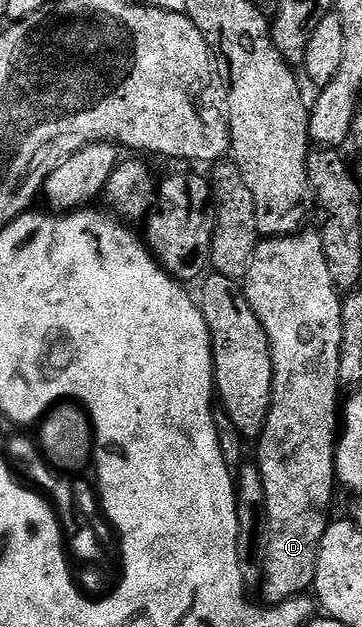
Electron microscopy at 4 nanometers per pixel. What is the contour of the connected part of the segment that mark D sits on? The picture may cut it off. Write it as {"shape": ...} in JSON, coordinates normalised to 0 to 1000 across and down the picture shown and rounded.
{"shape":[[[826,368],[804,378],[749,378],[715,383],[707,400],[691,415],[691,424],[674,443],[674,466],[696,496],[718,509],[729,528],[740,534],[740,547],[751,560],[751,585],[757,587],[757,616],[751,617],[751,643],[740,656],[740,668],[721,697],[710,699],[713,730],[707,740],[718,758],[729,764],[729,796],[735,815],[729,820],[729,848],[707,863],[707,887],[713,900],[724,904],[724,925],[718,941],[724,952],[746,968],[793,963],[809,952],[831,952],[867,931],[873,917],[873,892],[884,860],[895,860],[895,847],[917,829],[912,804],[923,799],[923,780],[928,781],[928,762],[923,759],[923,713],[934,708],[939,689],[939,633],[934,640],[934,620],[939,622],[939,541],[945,539],[945,474],[936,461],[917,451],[917,437],[906,432],[906,413],[895,413],[895,394],[876,368]]]}

